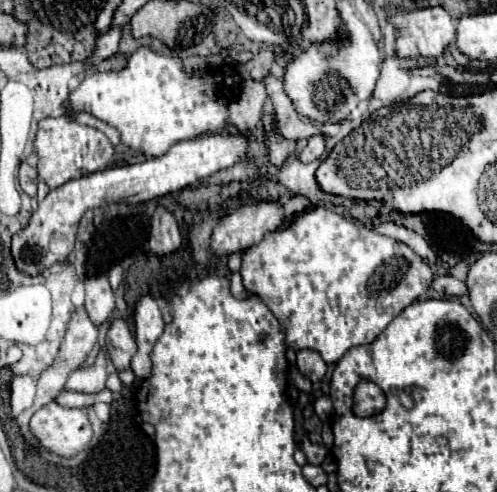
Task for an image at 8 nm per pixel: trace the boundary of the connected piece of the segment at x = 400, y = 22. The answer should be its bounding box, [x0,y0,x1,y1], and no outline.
[392,7,456,57]

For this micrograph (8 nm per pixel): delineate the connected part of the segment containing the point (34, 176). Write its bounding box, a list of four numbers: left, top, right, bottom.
[18,163,38,197]

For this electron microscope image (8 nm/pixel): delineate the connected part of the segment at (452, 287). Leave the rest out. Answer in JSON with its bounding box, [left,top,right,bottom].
[432,275,466,297]

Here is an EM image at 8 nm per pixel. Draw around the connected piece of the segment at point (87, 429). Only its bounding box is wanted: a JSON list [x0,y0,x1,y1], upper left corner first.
[30,405,92,457]

